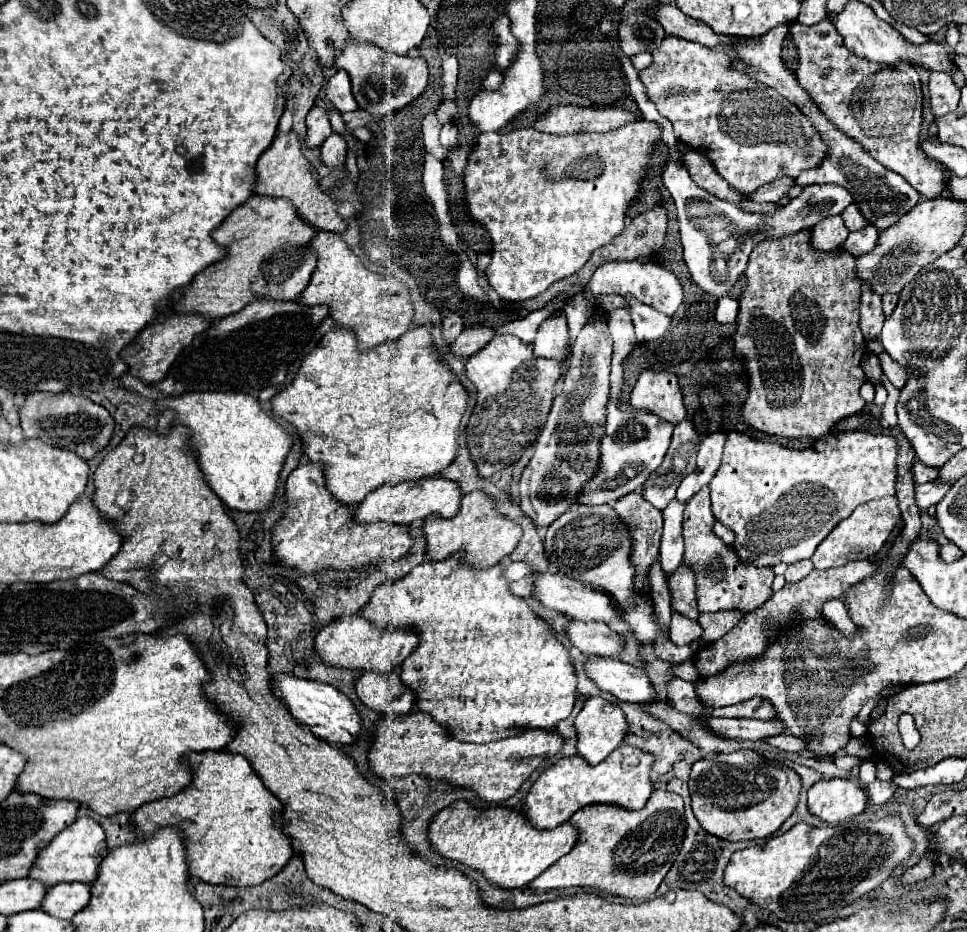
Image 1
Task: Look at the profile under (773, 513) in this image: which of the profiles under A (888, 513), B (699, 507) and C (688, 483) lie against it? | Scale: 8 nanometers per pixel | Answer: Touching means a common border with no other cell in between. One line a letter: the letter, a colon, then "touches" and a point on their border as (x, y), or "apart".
A: touches (846, 518)
B: touches (748, 562)
C: touches (720, 461)

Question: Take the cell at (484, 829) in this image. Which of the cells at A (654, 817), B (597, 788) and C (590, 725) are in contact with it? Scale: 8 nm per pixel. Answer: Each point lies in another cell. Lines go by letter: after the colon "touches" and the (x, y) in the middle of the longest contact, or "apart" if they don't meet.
A: touches (561, 856)
B: touches (538, 827)
C: apart

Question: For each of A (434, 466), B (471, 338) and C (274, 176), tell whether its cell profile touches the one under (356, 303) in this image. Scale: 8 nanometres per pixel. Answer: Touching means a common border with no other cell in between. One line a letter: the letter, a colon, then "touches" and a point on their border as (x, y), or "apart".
A: touches (357, 338)
B: apart
C: touches (330, 230)

